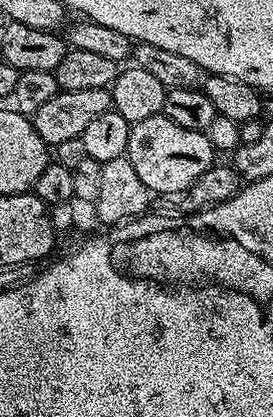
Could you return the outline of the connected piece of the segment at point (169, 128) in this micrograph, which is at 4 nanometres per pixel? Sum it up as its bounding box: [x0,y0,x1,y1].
[127,114,215,196]

